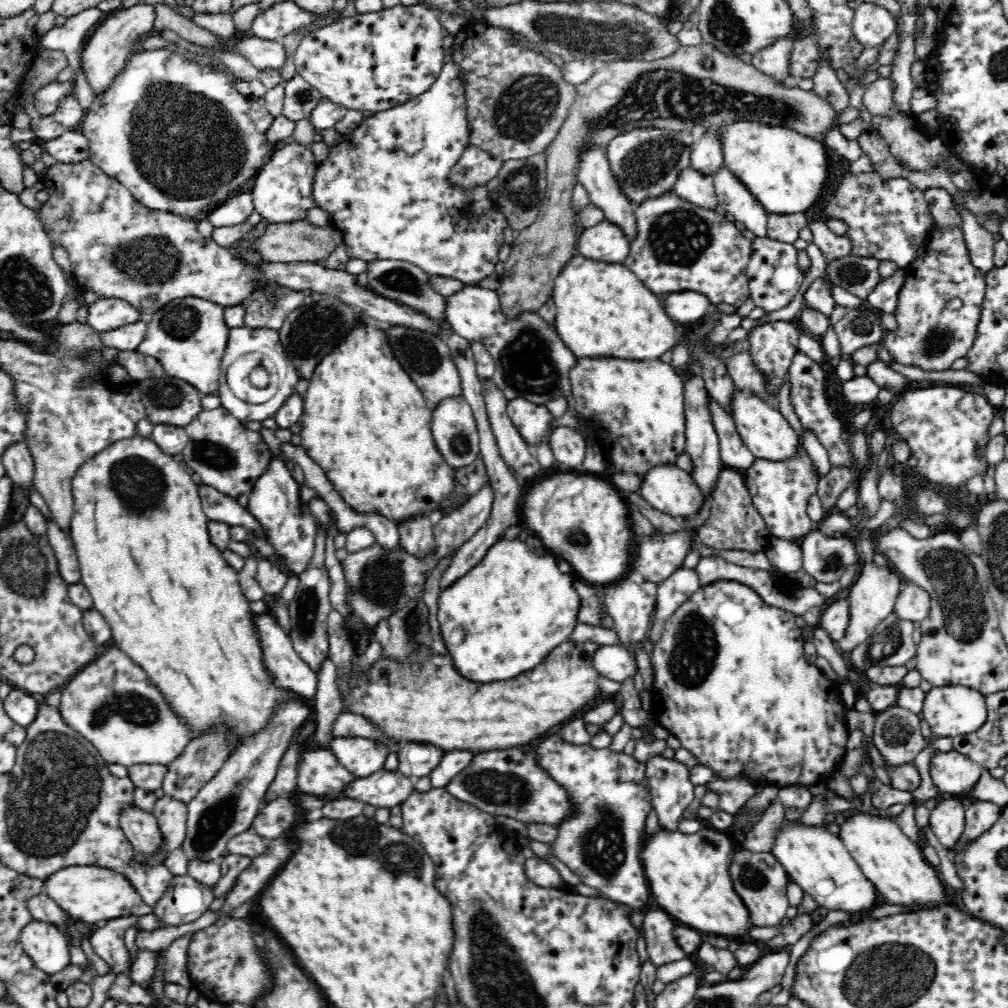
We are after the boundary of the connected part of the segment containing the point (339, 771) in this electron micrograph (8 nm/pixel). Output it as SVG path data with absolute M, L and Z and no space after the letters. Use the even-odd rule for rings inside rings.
M312 740L302 750L297 771L298 788L316 796L341 796L345 788L358 777L338 762L329 747L312 746Z

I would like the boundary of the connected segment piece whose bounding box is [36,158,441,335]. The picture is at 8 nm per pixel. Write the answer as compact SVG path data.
M89 158L76 164L60 163L44 169L42 181L44 189L50 194L46 203L36 211L42 222L45 232L54 245L61 245L68 252L72 262L73 275L79 286L84 290L91 290L104 298L119 298L132 304L142 316L152 316L171 300L193 296L209 300L223 307L232 307L242 304L256 290L260 290L268 283L278 283L287 290L301 292L319 292L340 298L342 302L356 308L364 321L372 327L390 329L392 326L406 326L407 328L421 329L436 335L440 330L439 322L431 320L428 315L397 301L390 300L376 294L366 286L356 285L356 275L346 270L329 270L319 263L270 263L254 267L246 261L234 257L227 247L216 243L211 237L205 238L197 230L197 220L175 216L171 212L156 211L146 208L132 197L130 190L115 178L108 176L98 168Z

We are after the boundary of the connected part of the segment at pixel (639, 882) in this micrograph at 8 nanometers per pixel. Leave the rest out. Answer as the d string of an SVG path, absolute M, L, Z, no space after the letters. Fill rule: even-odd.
M559 729L540 739L534 751L542 771L550 775L550 779L562 785L568 791L569 802L575 806L575 814L562 820L558 829L558 838L548 844L553 856L558 857L570 870L581 878L581 882L596 888L601 894L613 902L625 904L641 912L647 912L652 904L651 892L646 875L641 865L640 851L645 834L646 818L654 809L648 781L645 775L645 762L636 760L623 752L612 752L610 748L595 750L587 744L572 745L564 739Z

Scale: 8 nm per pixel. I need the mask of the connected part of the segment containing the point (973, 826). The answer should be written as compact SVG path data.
M975 801L970 808L965 811L964 832L958 840L958 844L949 851L951 859L956 856L966 843L977 839L983 832L986 832L992 825L1005 814L1006 810L994 802Z

